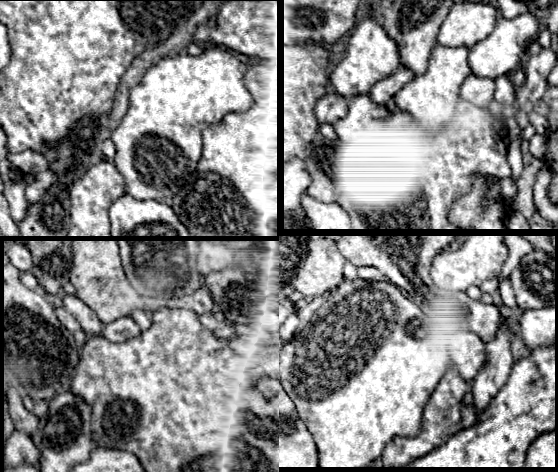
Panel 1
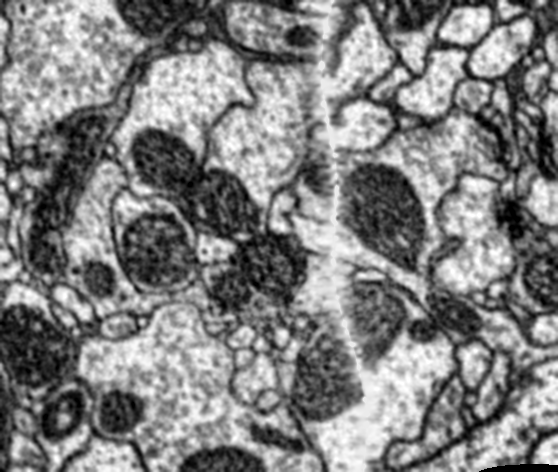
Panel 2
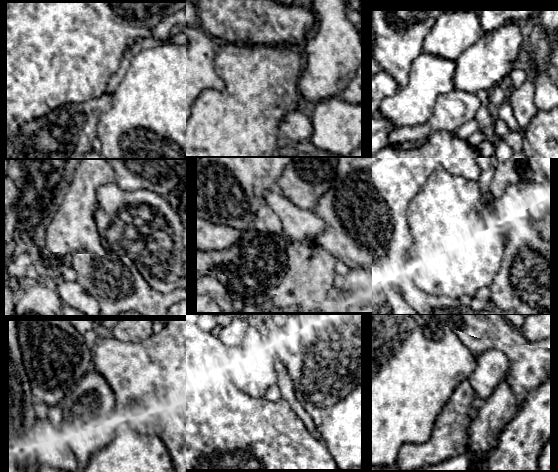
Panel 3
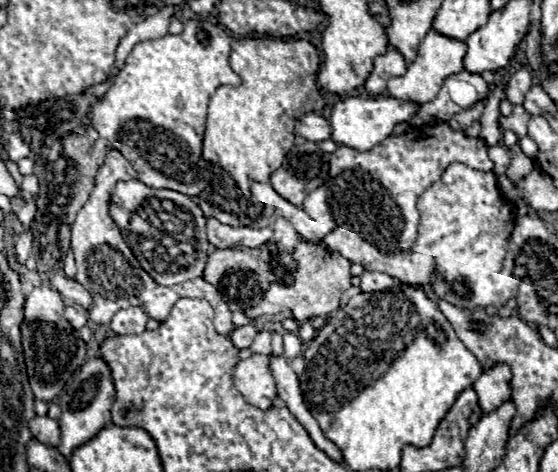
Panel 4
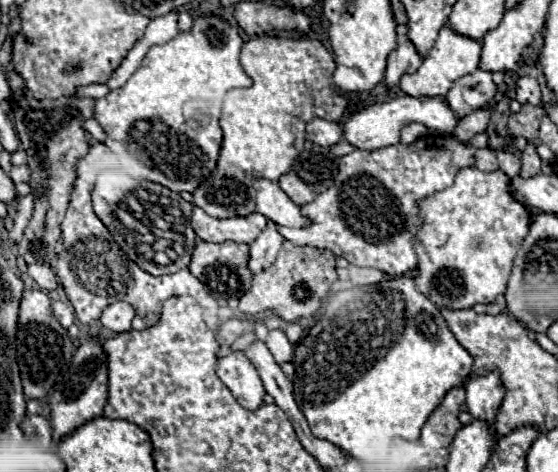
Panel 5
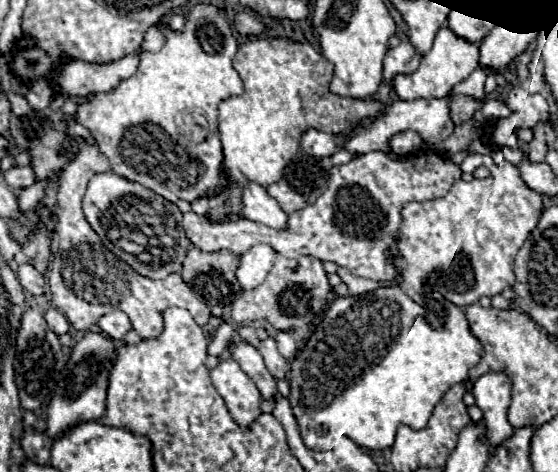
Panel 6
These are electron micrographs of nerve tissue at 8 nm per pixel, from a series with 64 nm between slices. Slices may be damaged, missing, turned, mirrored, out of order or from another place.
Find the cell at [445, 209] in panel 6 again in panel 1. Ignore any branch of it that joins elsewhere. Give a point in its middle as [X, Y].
[482, 258]

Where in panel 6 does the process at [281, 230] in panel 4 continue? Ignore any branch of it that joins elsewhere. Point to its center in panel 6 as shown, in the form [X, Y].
[256, 265]

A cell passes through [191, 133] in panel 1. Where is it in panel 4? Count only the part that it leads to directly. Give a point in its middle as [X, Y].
[151, 123]

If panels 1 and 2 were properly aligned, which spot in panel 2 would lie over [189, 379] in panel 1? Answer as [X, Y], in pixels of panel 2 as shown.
[186, 374]

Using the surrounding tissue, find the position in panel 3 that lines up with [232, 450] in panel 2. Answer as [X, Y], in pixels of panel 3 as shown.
[238, 440]

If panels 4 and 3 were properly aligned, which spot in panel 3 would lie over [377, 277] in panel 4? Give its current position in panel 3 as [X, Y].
[359, 271]

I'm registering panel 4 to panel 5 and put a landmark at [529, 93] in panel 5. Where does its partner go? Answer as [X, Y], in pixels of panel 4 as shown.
[517, 89]

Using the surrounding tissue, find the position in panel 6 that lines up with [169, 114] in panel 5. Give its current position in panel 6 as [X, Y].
[163, 123]

